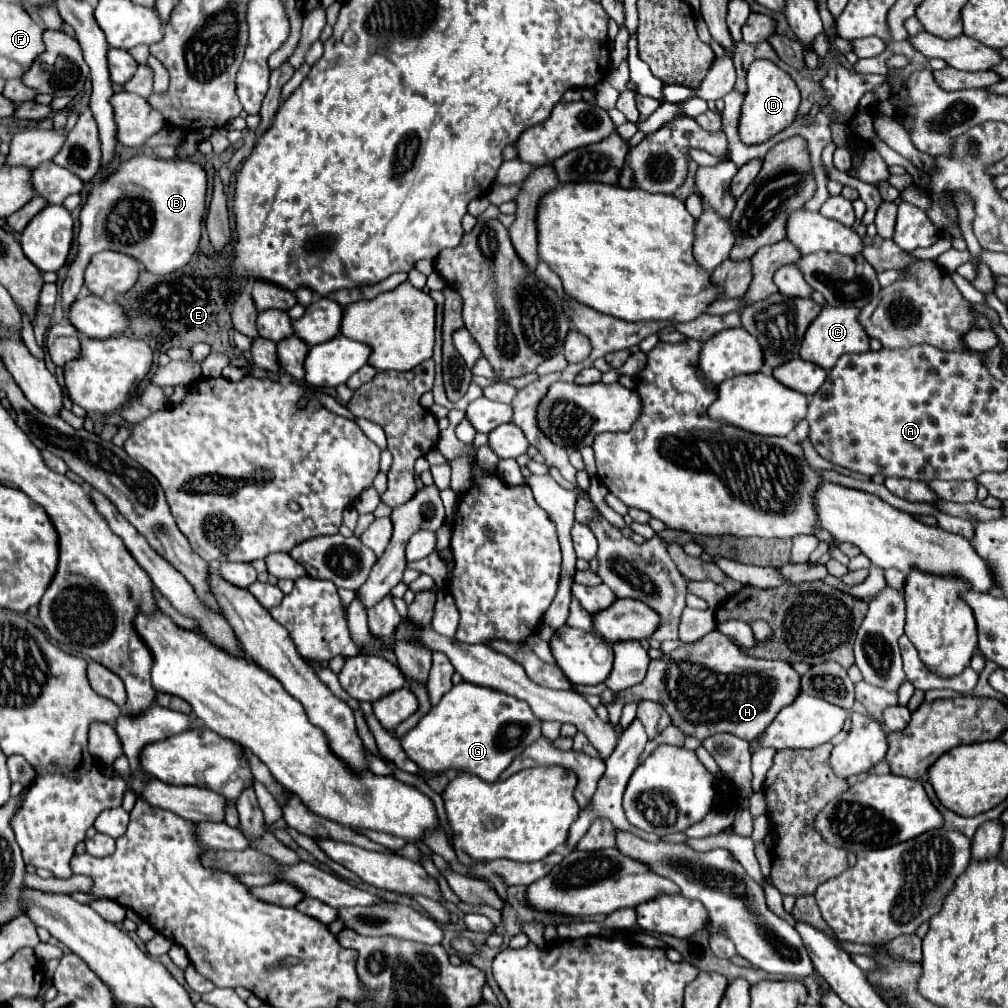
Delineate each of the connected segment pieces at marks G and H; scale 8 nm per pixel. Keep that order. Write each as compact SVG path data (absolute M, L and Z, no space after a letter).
M460 682L454 686L436 708L432 708L428 714L422 716L422 720L408 730L400 738L400 746L406 752L410 760L418 764L424 772L470 772L482 778L484 782L496 782L498 776L510 766L510 762L536 738L540 736L540 720L532 714L530 706L514 696L502 694L498 690L490 690L484 686L474 686L470 682Z
M712 630L698 642L680 646L680 648L672 650L670 654L662 654L660 658L652 660L648 666L646 678L638 686L616 692L614 702L606 704L608 720L610 720L610 724L618 724L622 706L628 702L652 700L652 702L662 704L662 708L670 714L672 724L676 728L680 728L684 736L694 736L702 742L708 736L714 736L720 732L730 732L738 738L752 742L756 736L762 734L762 730L766 730L766 726L770 726L770 722L776 718L776 714L780 712L782 706L788 706L790 702L794 702L794 698L800 692L798 682L800 682L800 674L788 662L760 660L760 658L746 656L724 634L718 634L718 630Z

